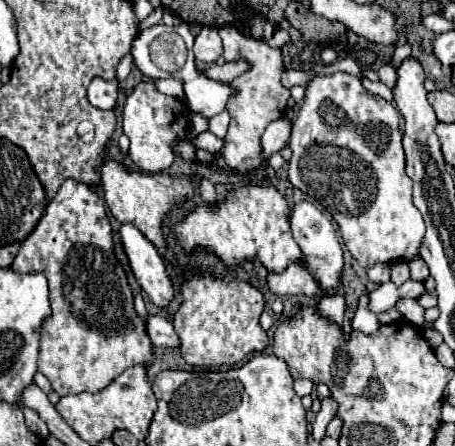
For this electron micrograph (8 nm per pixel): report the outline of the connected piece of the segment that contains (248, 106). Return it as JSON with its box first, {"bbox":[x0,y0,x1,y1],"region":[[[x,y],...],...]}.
{"bbox":[219,25,289,175],"region":[[[225,25],[219,29],[219,35],[223,39],[223,47],[225,47],[225,59],[248,59],[249,71],[245,71],[243,75],[235,77],[229,85],[235,89],[233,95],[227,101],[227,111],[231,115],[231,123],[229,123],[229,131],[225,137],[225,147],[223,147],[223,159],[227,161],[227,165],[245,175],[257,167],[263,165],[263,153],[261,153],[261,135],[265,131],[265,127],[271,121],[277,121],[279,117],[283,117],[283,109],[287,107],[287,99],[289,99],[289,89],[285,89],[279,79],[283,73],[283,59],[281,59],[281,49],[269,47],[265,41],[254,39],[253,37],[245,37],[241,35],[235,27]]]}

